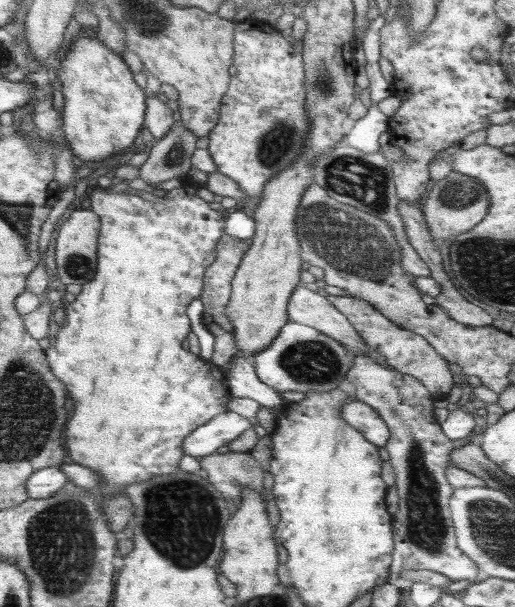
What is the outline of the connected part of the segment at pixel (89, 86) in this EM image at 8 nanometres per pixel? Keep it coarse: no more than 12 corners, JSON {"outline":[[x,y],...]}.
{"outline":[[83,27],[60,59],[62,129],[101,161],[143,128],[145,92]]}

